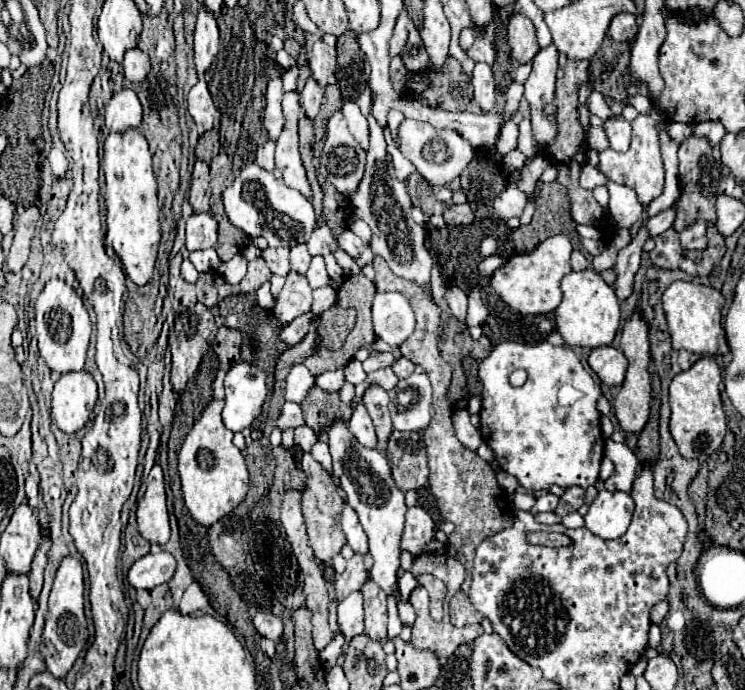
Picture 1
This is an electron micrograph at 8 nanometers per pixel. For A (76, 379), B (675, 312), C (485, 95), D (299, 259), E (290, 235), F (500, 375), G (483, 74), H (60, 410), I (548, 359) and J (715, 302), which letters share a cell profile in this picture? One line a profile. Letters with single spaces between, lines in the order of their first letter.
A H
B J
C G
D
E
F I

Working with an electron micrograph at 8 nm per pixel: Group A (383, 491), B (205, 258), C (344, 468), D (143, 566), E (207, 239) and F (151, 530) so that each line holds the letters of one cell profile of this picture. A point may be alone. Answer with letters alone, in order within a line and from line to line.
A C
B
D
E
F

